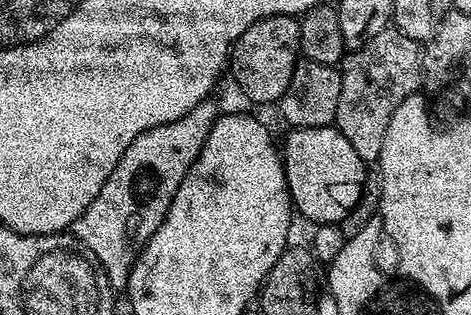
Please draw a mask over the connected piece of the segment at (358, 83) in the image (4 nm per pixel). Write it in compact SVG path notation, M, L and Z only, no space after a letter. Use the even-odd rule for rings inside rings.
M388 27L382 29L369 43L360 49L350 50L341 62L341 99L337 99L337 115L333 122L336 129L349 139L349 144L357 155L361 155L364 163L378 162L381 147L385 144L385 131L389 127L389 119L393 119L393 111L400 107L400 98L409 95L409 91L421 85L419 72L423 69L423 61L419 58L420 42L409 39L409 35L400 29Z

